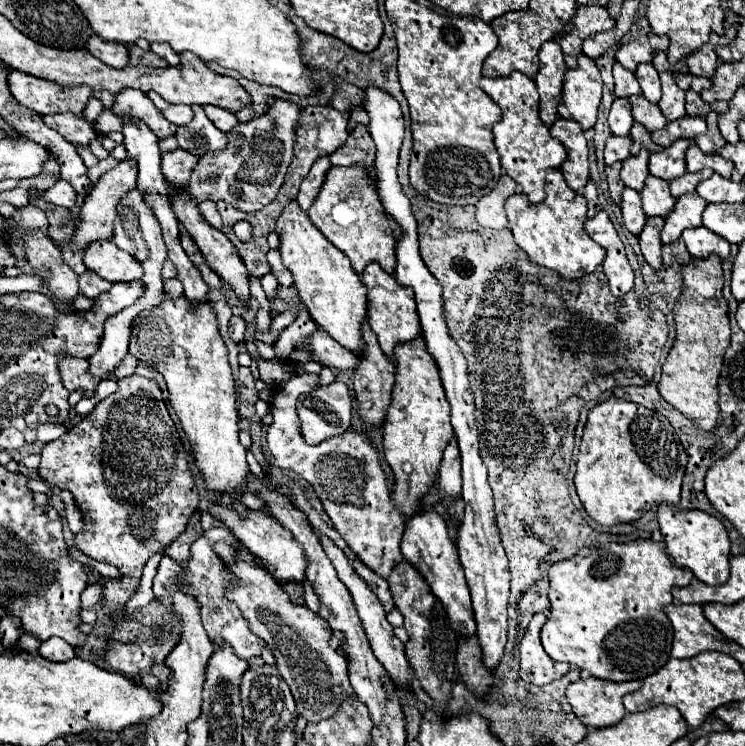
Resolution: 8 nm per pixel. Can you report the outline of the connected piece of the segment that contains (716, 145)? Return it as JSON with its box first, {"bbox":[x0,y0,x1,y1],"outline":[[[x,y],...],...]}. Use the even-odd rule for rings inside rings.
{"bbox":[696,112,726,154],"outline":[[[710,112],[706,116],[706,122],[708,122],[708,132],[704,136],[696,136],[696,144],[704,154],[720,152],[720,148],[726,144],[726,140],[722,138],[722,134],[718,130],[718,114]]]}

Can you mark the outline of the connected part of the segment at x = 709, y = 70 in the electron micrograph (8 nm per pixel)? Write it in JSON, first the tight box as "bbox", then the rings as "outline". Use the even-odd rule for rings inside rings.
{"bbox":[686,36,722,78],"outline":[[[712,36],[708,44],[704,44],[704,48],[700,52],[694,52],[686,64],[690,68],[690,74],[694,76],[704,76],[704,78],[712,78],[716,68],[718,68],[718,56],[714,52],[714,44],[720,44],[722,38],[720,36]],[[712,42],[712,44],[710,44]]]}

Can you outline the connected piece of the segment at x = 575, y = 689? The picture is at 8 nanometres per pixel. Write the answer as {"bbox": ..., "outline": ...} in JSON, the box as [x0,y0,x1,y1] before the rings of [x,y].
{"bbox":[566,678,642,728],"outline":[[[586,678],[572,682],[566,688],[568,702],[580,718],[580,722],[588,728],[604,728],[620,722],[626,714],[622,706],[622,696],[628,692],[634,692],[642,686],[640,680],[624,682],[624,684],[612,684],[606,680]]]}

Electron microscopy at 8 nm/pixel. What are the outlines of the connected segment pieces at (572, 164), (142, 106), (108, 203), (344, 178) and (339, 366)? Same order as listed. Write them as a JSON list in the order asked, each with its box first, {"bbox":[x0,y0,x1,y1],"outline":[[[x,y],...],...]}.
[{"bbox":[550,118,590,192],"outline":[[[558,118],[550,126],[550,134],[554,138],[558,138],[562,142],[562,146],[566,148],[568,158],[564,160],[564,164],[560,166],[560,170],[564,174],[568,186],[572,190],[580,192],[586,186],[588,178],[590,178],[590,168],[588,168],[588,142],[584,138],[584,130],[574,120]]]},{"bbox":[112,88,176,138],"outline":[[[124,88],[114,96],[114,106],[112,112],[128,122],[132,118],[144,122],[158,138],[166,138],[176,134],[176,124],[164,120],[164,116],[154,108],[154,104],[148,100],[148,96],[140,90],[132,90],[132,88]]]},{"bbox":[60,160,136,274],"outline":[[[122,160],[114,170],[106,172],[100,176],[100,180],[96,182],[96,188],[92,190],[92,196],[86,196],[84,204],[82,204],[82,224],[74,236],[74,240],[70,244],[60,246],[64,262],[68,262],[68,266],[72,266],[72,270],[76,270],[76,274],[84,274],[88,272],[88,268],[82,262],[82,250],[88,242],[94,240],[108,240],[112,238],[114,232],[114,220],[116,220],[116,206],[120,202],[120,198],[136,186],[136,162],[132,160]]]},{"bbox":[310,164,396,274],"outline":[[[354,164],[354,166],[332,166],[324,178],[324,184],[320,188],[320,194],[316,196],[316,200],[312,202],[310,210],[310,220],[314,222],[314,226],[338,248],[342,250],[350,262],[352,262],[352,268],[360,274],[368,262],[378,262],[386,272],[394,272],[394,266],[396,266],[396,240],[394,240],[394,234],[392,234],[392,228],[390,228],[390,220],[388,220],[388,214],[384,210],[384,204],[378,196],[378,186],[376,186],[376,172],[374,168],[364,168],[360,164]]]},{"bbox":[290,330,358,370],"outline":[[[316,330],[312,338],[308,338],[308,346],[296,348],[290,358],[298,362],[318,362],[336,370],[352,370],[358,366],[358,356],[338,344],[326,330]]]}]

